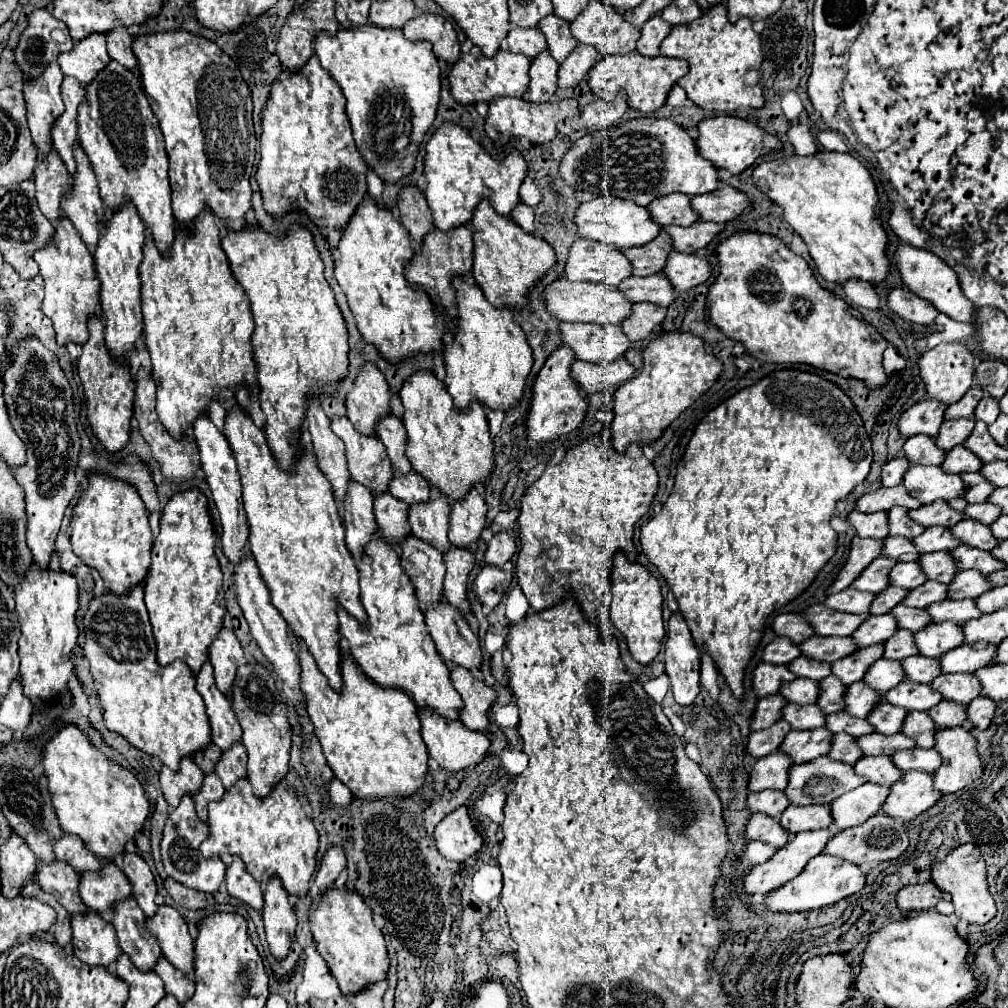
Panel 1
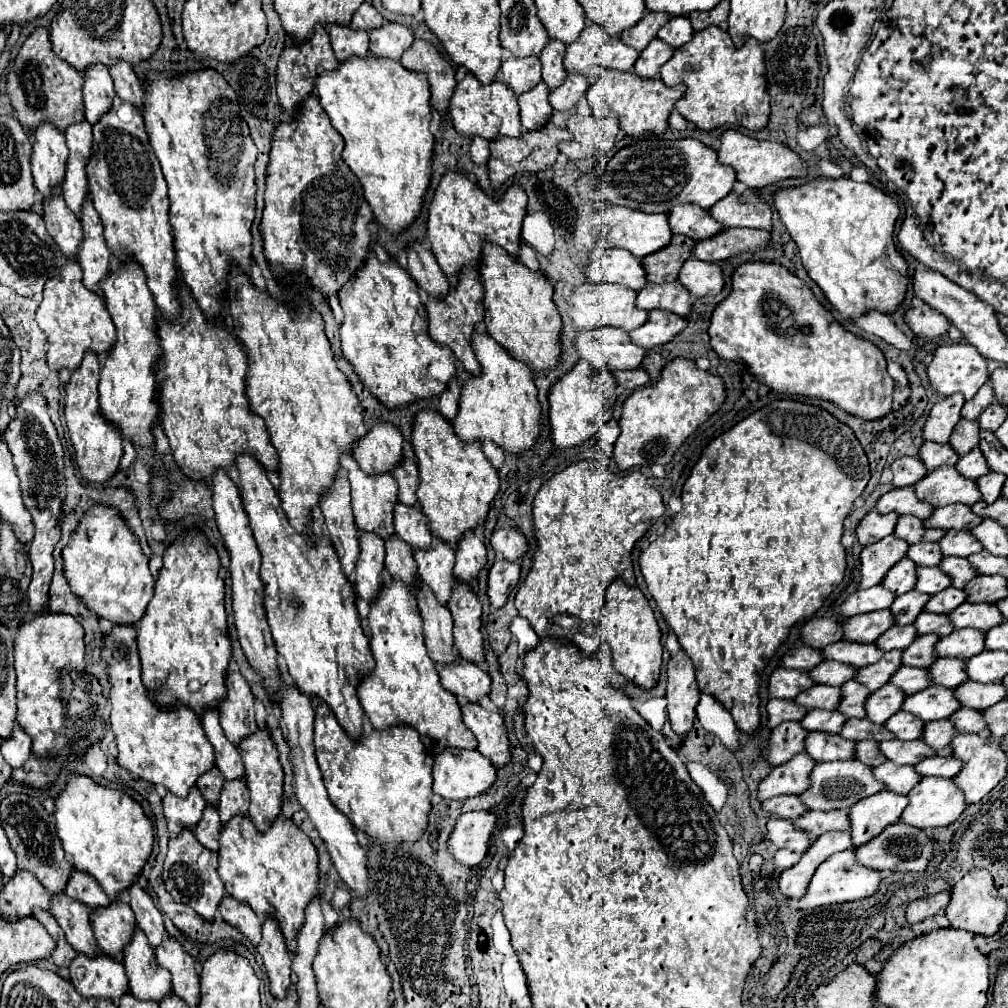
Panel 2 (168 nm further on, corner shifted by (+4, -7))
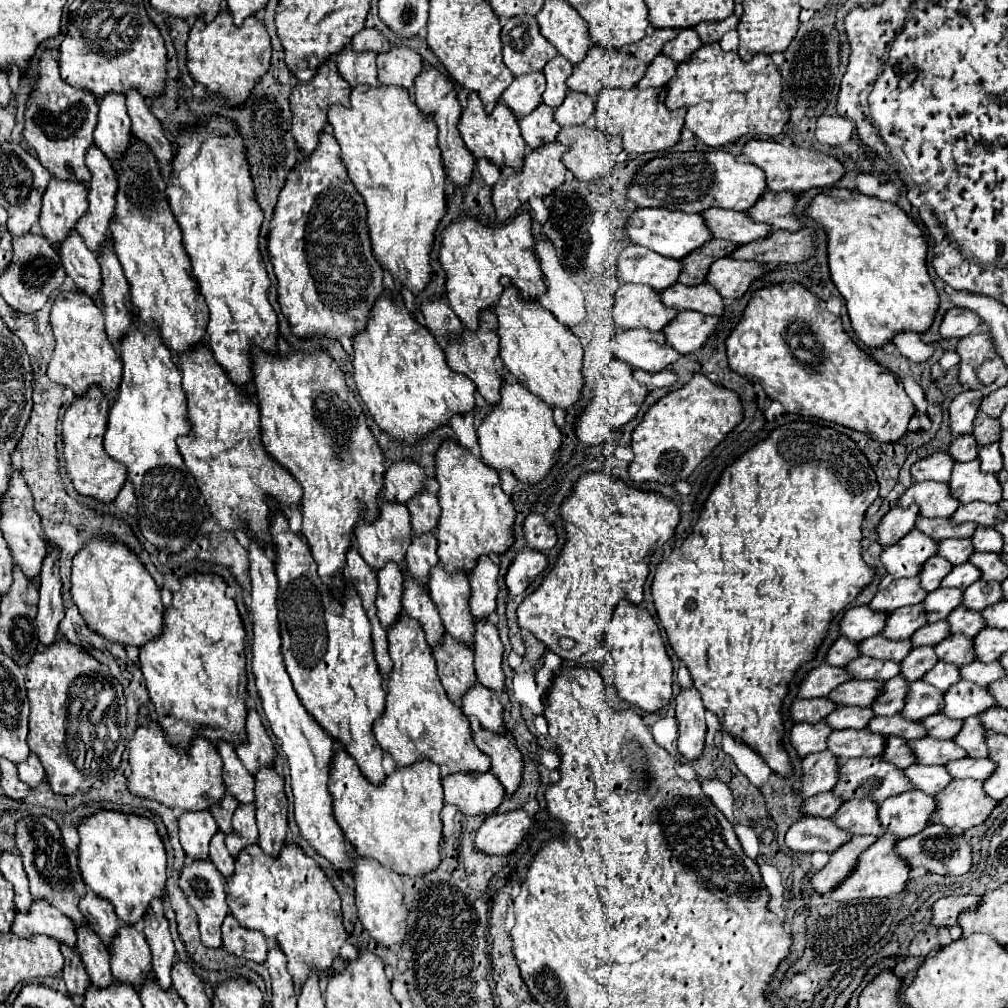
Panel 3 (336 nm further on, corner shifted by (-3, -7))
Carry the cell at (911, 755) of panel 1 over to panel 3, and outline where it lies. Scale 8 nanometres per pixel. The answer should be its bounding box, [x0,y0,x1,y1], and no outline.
[947,757,997,781]

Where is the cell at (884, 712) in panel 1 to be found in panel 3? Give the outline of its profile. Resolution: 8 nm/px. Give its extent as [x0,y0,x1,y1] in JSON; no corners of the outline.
[921,713,963,739]

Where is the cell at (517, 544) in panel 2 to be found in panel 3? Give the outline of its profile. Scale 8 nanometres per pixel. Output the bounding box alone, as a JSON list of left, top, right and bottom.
[523,513,557,551]

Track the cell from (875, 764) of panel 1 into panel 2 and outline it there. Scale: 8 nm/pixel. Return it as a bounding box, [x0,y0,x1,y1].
[872,761,922,795]

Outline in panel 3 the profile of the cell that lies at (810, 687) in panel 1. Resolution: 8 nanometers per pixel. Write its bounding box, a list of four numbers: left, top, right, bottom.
[829,679,883,707]

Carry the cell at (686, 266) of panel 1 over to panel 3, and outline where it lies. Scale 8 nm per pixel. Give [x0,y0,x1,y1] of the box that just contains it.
[707,257,769,299]

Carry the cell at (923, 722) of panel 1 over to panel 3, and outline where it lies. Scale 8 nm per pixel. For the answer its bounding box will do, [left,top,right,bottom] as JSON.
[953,717,989,757]

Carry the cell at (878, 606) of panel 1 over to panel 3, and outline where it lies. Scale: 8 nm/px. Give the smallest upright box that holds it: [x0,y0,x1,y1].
[923,587,963,623]

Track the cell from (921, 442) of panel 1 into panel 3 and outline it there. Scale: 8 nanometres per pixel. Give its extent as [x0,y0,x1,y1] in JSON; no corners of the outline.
[949,435,977,461]

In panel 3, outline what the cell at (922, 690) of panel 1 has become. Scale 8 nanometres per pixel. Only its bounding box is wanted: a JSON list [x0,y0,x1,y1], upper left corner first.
[943,681,997,719]

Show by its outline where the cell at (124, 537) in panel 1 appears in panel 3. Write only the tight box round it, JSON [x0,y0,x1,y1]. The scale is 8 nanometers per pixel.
[71,537,165,647]

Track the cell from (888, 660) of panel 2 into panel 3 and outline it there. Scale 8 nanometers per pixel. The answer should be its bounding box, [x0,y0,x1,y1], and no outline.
[901,645,939,681]

